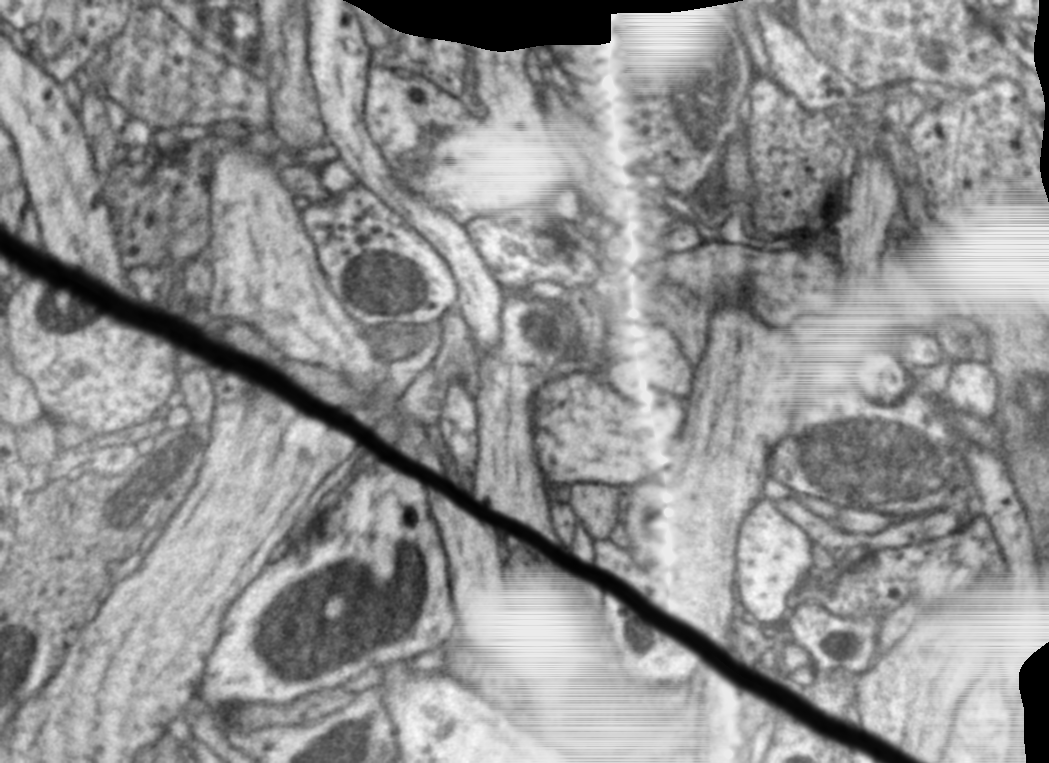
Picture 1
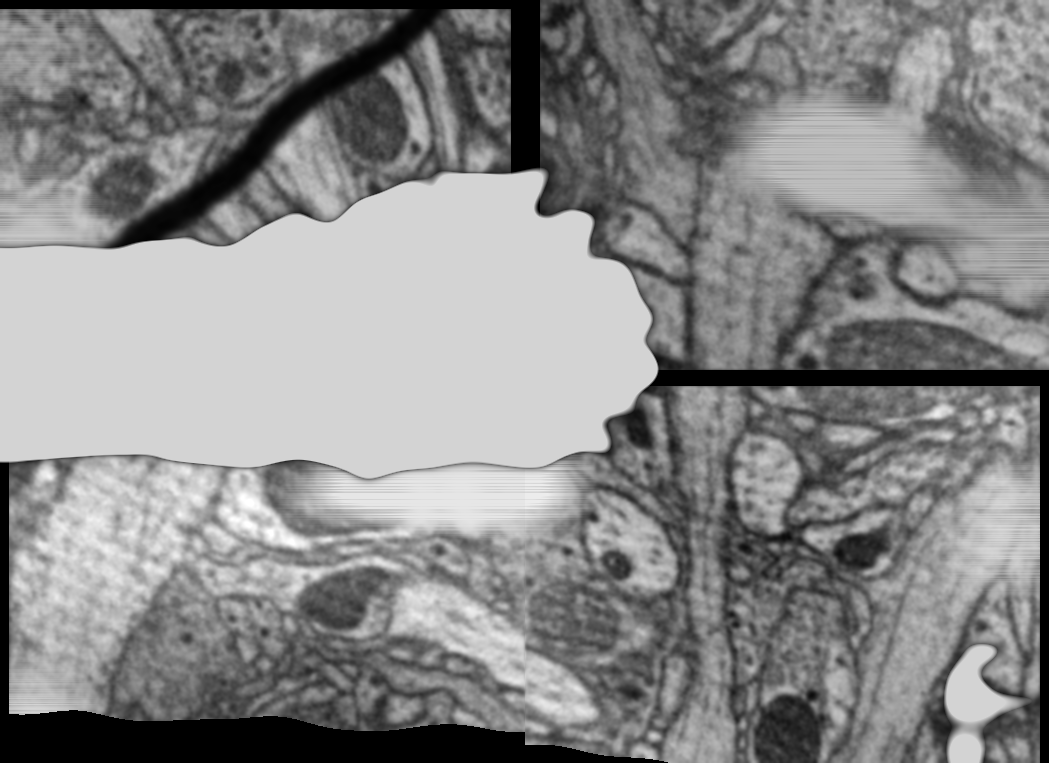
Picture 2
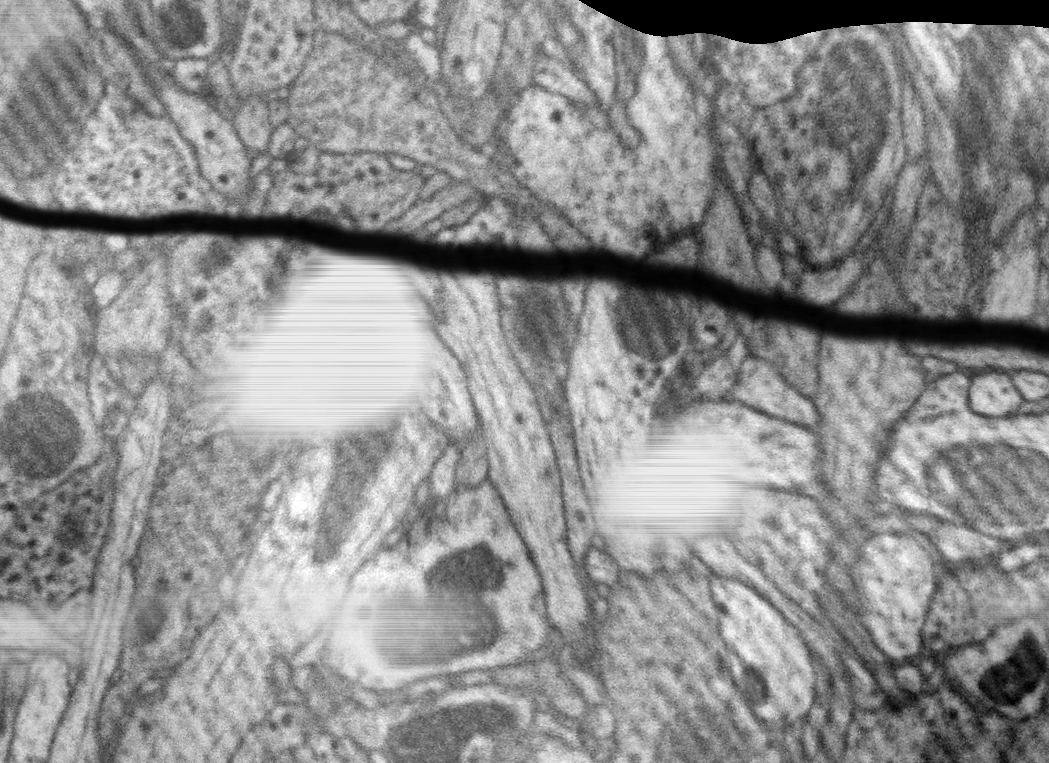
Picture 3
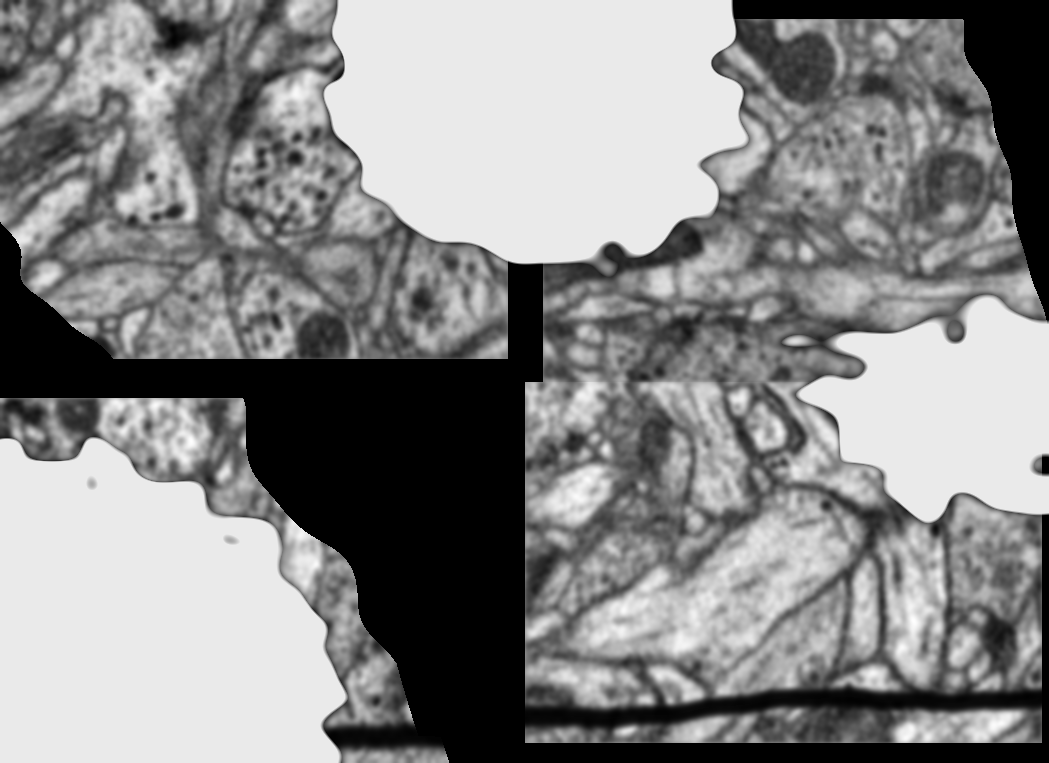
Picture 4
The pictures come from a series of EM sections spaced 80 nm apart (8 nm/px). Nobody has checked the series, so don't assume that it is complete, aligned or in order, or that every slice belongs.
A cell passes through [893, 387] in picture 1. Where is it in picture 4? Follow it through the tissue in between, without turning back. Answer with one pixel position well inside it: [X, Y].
[765, 427]

